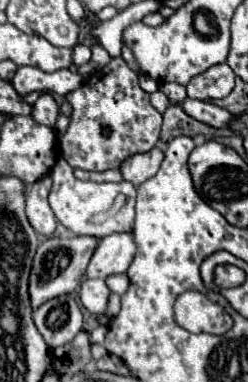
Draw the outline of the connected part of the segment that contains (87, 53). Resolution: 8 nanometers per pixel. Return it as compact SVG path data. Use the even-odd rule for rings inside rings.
M77 44L75 50L73 50L73 62L75 62L77 66L83 66L83 64L87 64L89 60L91 60L91 48Z

